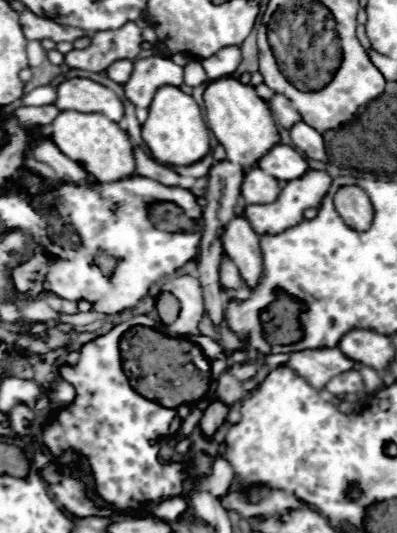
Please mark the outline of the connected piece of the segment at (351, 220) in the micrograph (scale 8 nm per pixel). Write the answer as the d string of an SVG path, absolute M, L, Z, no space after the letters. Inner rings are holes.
M342 186L334 196L334 206L340 218L354 230L368 230L374 208L368 194L360 186Z

